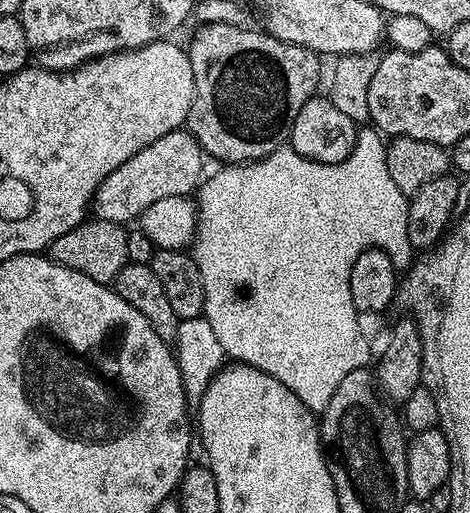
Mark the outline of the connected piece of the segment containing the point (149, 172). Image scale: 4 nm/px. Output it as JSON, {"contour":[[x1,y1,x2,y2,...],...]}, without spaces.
{"contour":[[187,129,166,133,166,137,158,137,158,141,146,145,142,153,134,153,130,161,118,165,106,177,94,196,95,214,111,223,128,225,131,219,139,220,140,214,150,209,154,201,162,201,162,197,191,196,205,174,204,162,204,150]]}

